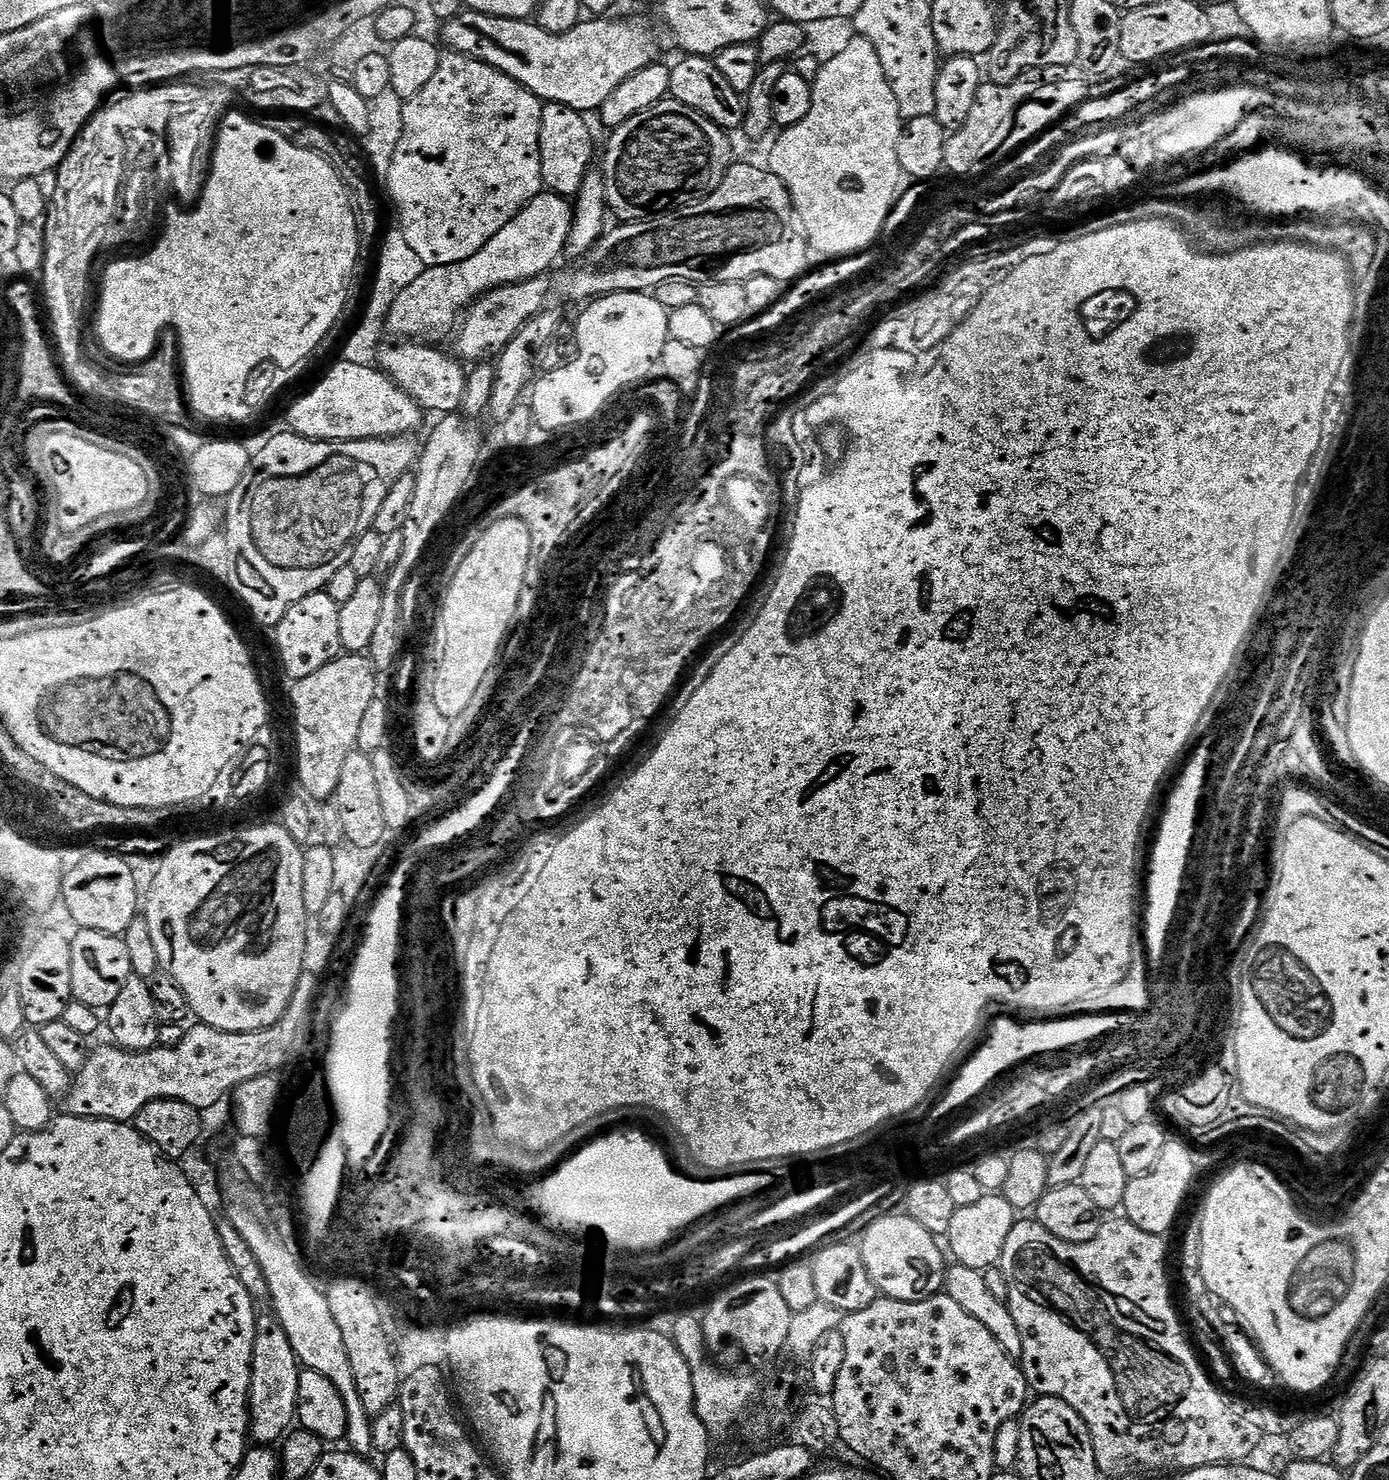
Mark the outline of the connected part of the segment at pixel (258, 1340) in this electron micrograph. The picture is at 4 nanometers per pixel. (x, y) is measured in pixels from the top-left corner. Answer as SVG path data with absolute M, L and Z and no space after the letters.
M260 1314L256 1318L248 1390L250 1436L260 1446L275 1445L275 1440L283 1441L286 1433L293 1427L298 1406L298 1378L302 1371L302 1365L290 1346L290 1338L286 1338L286 1330L282 1330L275 1315L267 1315Z

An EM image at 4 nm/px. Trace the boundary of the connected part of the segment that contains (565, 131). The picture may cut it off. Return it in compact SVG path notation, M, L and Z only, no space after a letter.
M545 103L542 110L542 130L540 131L540 161L542 162L542 182L547 191L557 196L574 198L580 192L586 174L593 171L592 155L596 148L592 145L592 132L583 115L570 106Z

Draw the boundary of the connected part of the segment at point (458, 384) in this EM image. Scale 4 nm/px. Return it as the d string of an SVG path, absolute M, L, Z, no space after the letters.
M408 338L392 343L396 344L381 342L377 346L375 367L389 376L410 398L414 398L420 409L425 413L440 412L436 414L456 414L463 409L469 369L455 355L447 356L436 349L439 347Z

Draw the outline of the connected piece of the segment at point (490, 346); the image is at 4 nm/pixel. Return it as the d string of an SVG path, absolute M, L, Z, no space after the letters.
M545 274L524 280L520 284L507 284L474 301L463 313L462 323L455 329L455 355L464 362L484 362L503 352L527 320L549 307L548 299L556 292L556 284L550 277L551 275Z

